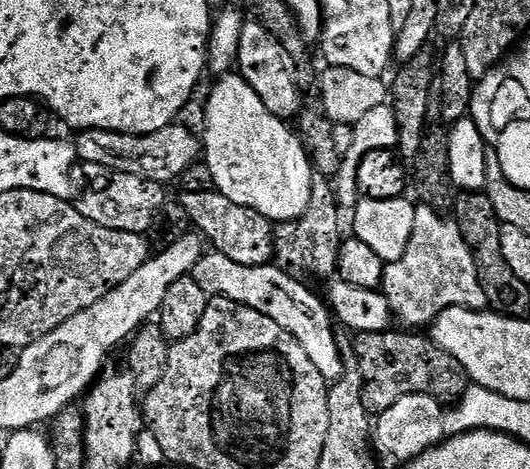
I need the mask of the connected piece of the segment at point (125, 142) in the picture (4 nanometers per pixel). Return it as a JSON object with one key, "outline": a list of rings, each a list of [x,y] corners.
{"outline":[[[182,124],[159,128],[150,134],[120,134],[114,130],[83,130],[76,135],[78,159],[93,166],[102,166],[113,174],[130,174],[162,184],[176,183],[181,174],[191,168],[203,154],[203,142]]]}

